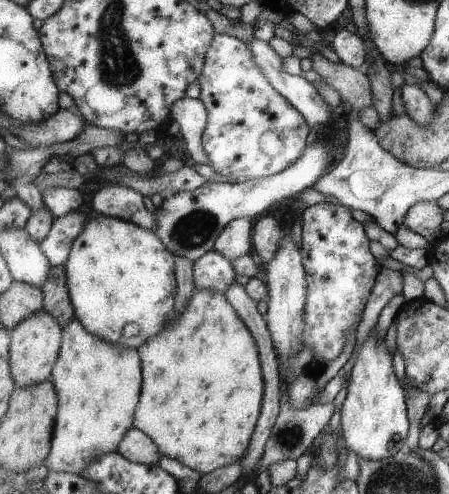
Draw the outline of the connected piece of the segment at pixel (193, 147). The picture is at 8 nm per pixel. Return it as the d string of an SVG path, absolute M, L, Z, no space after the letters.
M182 98L172 104L172 118L178 122L180 133L186 140L188 152L194 162L208 163L208 156L202 148L202 134L207 125L206 104L200 99Z

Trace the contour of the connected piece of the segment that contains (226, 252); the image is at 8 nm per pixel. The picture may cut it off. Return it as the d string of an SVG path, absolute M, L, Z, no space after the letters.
M251 218L234 219L219 234L218 240L214 244L214 248L218 254L222 254L224 258L228 258L230 262L234 262L236 258L246 256L253 253L252 244L252 228Z

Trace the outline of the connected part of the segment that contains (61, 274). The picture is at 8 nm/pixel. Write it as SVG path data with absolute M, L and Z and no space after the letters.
M54 265L48 276L48 282L44 284L43 291L46 300L45 309L52 316L56 316L65 329L77 314L68 286L67 268L64 265Z

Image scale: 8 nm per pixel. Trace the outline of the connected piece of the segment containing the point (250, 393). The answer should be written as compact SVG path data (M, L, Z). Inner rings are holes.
M194 287L194 294L192 294L190 302L186 304L186 308L174 320L169 318L164 330L160 330L160 334L156 334L154 338L149 338L144 342L144 346L140 346L137 351L140 358L144 358L144 394L140 394L138 408L135 410L134 426L153 440L154 444L158 446L160 454L181 462L186 468L195 470L201 475L208 474L223 466L230 466L232 462L241 460L251 444L251 438L254 436L263 410L266 379L263 377L263 363L259 355L259 347L255 341L255 335L251 333L247 323L239 317L239 313L231 305L231 302L228 302L225 294L212 292L212 290L200 290L200 288Z

